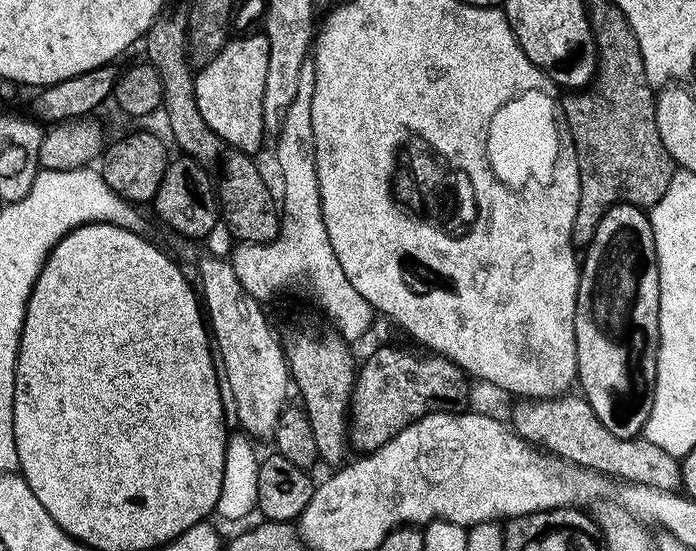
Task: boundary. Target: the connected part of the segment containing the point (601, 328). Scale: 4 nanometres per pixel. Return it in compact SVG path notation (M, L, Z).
M616 204L600 219L600 225L596 228L592 243L588 245L582 256L580 285L576 299L576 317L574 318L574 338L576 339L578 388L581 388L579 391L582 393L583 399L587 400L588 405L594 410L598 422L602 422L602 426L606 426L606 430L610 430L610 434L614 434L618 438L631 440L633 436L641 435L646 426L646 418L650 418L650 410L654 406L654 398L656 397L656 355L660 341L660 279L656 265L654 230L645 209L635 208L632 204Z

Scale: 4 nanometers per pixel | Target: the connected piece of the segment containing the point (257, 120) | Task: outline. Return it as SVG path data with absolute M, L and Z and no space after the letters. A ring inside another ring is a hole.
M263 31L229 39L224 49L205 68L195 73L194 94L206 126L232 148L255 154L264 144L263 94L270 59L270 42Z

